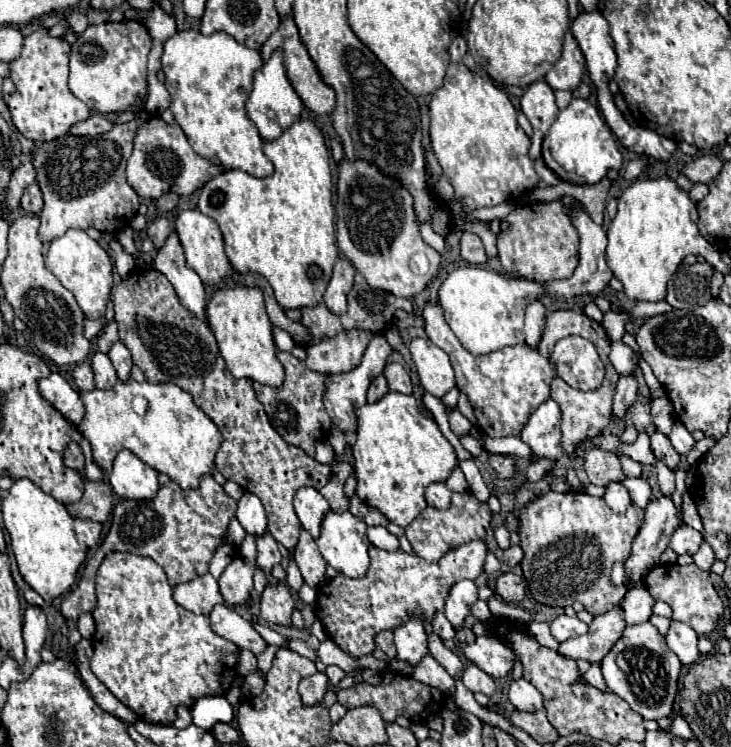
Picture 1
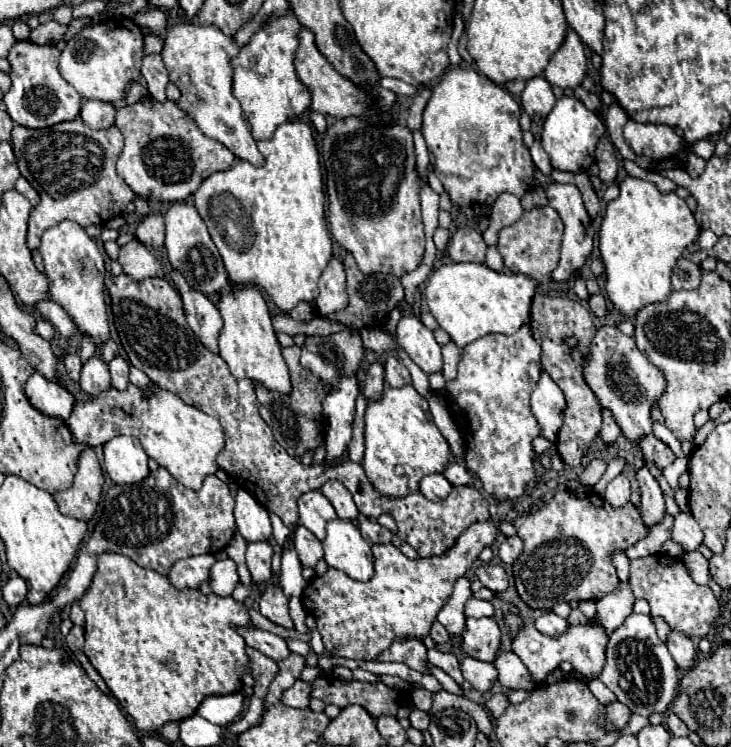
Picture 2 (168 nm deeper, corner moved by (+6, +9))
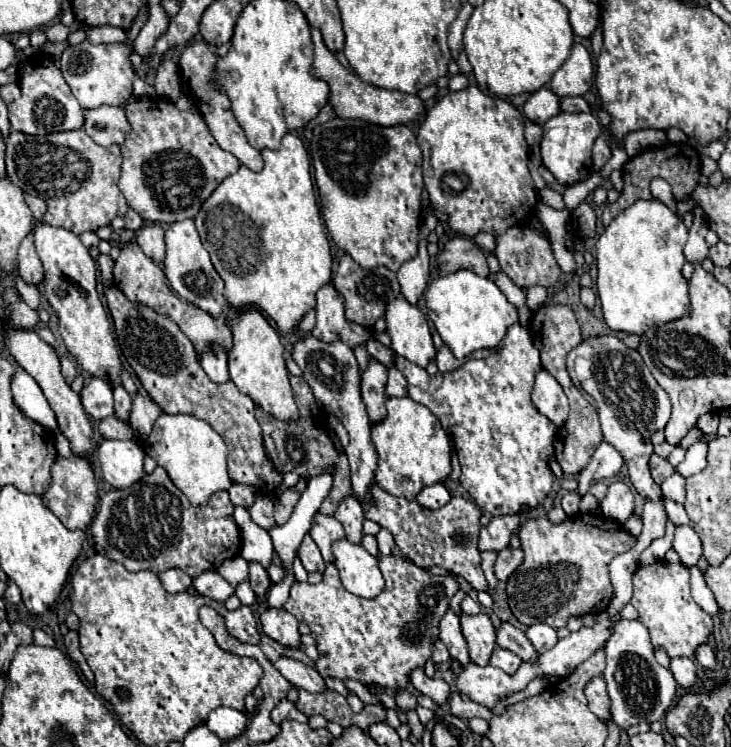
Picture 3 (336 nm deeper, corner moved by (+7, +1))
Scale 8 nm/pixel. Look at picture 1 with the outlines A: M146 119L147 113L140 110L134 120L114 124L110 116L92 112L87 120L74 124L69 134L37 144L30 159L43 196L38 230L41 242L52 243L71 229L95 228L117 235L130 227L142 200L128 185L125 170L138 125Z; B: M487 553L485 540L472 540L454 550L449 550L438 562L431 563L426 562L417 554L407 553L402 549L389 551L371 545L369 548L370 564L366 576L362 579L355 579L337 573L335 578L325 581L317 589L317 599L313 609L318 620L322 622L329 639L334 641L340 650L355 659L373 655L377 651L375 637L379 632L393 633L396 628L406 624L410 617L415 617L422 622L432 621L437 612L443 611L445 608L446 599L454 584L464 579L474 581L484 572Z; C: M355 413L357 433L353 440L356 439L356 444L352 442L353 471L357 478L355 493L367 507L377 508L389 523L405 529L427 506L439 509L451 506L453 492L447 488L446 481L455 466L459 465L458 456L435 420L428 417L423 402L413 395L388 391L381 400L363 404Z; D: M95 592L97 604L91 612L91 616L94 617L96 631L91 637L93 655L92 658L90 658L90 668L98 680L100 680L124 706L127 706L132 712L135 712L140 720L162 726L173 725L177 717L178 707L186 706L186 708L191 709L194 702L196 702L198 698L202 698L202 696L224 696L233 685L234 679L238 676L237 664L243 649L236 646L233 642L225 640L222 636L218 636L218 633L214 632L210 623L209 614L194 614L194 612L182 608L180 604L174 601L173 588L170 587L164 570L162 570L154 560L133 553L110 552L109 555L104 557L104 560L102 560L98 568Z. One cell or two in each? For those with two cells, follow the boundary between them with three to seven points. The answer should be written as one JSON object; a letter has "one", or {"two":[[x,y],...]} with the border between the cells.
{"A":{"two":[[115,125],[109,130],[93,136],[69,134]]},"B":"one","C":{"two":[[445,483],[433,481],[425,488],[424,497],[427,505]]},"D":"one"}

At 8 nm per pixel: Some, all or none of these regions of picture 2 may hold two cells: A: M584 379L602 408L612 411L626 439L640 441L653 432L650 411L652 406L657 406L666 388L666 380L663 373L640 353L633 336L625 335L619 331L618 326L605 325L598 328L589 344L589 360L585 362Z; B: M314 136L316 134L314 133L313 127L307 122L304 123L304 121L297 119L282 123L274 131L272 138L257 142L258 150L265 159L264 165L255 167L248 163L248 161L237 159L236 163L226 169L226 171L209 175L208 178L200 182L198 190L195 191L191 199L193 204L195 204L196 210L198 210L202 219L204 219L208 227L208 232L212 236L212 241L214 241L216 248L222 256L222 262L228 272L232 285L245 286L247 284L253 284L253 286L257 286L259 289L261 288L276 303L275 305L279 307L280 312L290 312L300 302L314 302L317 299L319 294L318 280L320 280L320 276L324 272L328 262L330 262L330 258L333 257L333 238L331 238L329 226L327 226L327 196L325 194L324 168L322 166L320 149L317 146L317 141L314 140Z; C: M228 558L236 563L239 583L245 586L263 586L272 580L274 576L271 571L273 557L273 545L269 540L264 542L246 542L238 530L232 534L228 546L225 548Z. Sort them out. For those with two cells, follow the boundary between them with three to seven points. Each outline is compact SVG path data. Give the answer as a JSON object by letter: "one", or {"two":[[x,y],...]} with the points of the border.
{"A":"one","B":"one","C":{"two":[[247,542],[244,560],[254,585]]}}

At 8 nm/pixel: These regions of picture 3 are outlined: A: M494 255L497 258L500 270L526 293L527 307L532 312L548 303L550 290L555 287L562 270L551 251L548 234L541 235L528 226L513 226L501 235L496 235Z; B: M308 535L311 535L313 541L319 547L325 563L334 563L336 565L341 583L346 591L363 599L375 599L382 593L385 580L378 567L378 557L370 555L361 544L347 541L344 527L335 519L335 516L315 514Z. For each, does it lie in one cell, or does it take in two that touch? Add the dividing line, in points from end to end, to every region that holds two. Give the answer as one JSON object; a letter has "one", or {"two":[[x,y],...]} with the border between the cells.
{"A":{"two":[[550,289],[541,284],[535,284],[524,291]]},"B":{"two":[[345,538],[336,540],[331,545],[334,562]]}}

